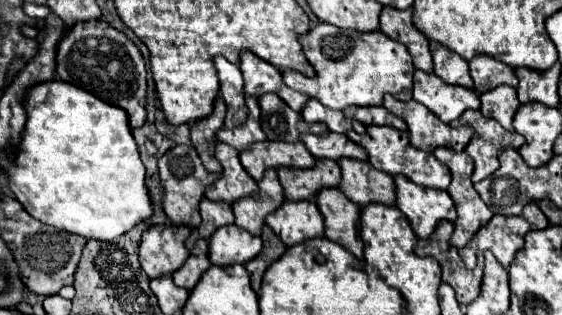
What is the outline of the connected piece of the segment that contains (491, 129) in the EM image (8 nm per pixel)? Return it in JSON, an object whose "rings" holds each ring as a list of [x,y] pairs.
{"rings":[[[466,110],[458,122],[474,128],[474,136],[466,146],[466,154],[474,160],[472,182],[480,182],[498,168],[498,152],[504,146],[506,130],[496,120],[484,118],[480,110]]]}

